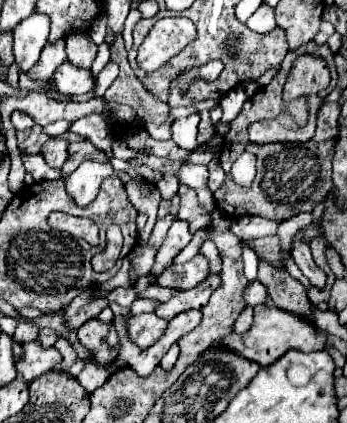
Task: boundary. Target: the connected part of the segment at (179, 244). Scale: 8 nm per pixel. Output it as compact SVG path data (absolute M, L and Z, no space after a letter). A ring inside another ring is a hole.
M175 220L173 226L167 232L167 238L163 240L161 248L157 250L157 258L153 264L153 270L149 272L149 280L155 282L157 276L163 274L163 270L167 270L173 264L173 258L191 242L191 234L189 234L189 226L187 222Z

